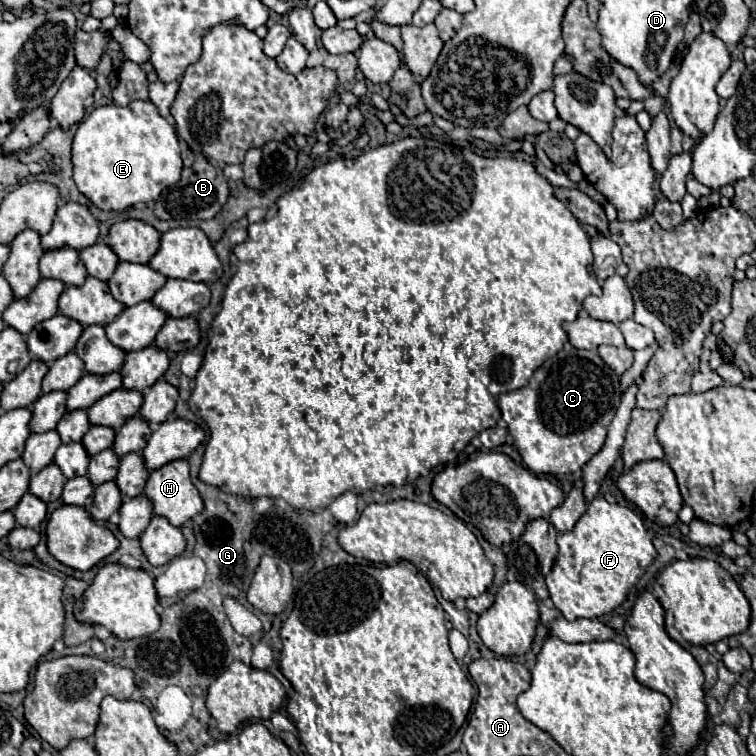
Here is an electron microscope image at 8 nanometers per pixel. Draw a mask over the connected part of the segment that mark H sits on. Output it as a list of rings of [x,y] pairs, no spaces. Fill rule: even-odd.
[[[174,460],[150,472],[144,496],[152,502],[154,516],[166,518],[176,528],[204,508],[204,502],[190,480],[186,460]]]

